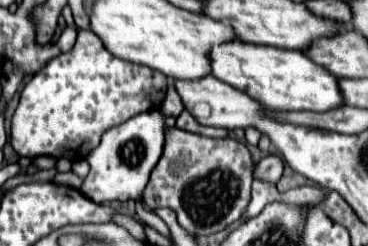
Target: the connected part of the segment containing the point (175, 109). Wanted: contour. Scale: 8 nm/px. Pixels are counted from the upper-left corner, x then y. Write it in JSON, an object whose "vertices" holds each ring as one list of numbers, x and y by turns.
{"vertices":[[168,82,168,92,166,92,166,98,164,98,164,102,162,102,160,108,162,108,162,112,166,116,178,116,184,110,184,104,182,104,180,96,176,94,172,82]]}

